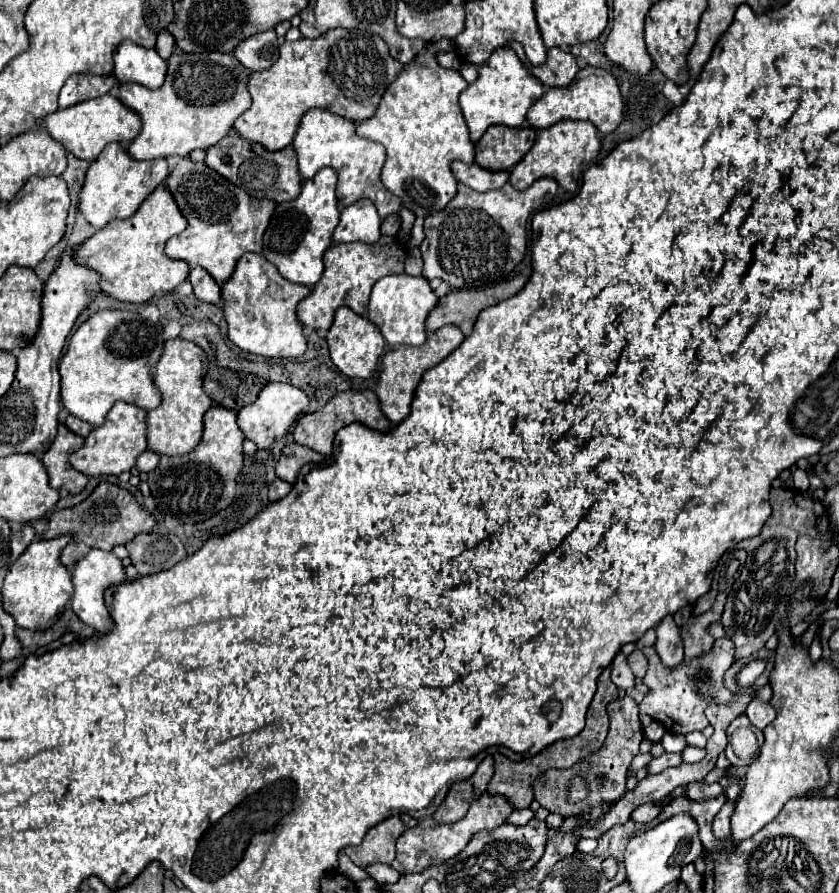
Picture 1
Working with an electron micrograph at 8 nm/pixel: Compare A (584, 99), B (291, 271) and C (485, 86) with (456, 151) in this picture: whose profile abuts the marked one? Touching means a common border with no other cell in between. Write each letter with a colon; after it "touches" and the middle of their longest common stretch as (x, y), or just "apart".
A: apart
B: apart
C: touches (463, 115)

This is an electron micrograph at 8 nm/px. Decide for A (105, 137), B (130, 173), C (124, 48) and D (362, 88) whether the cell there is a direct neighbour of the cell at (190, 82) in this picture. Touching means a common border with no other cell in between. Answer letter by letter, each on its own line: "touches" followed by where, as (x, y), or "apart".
A: touches (133, 112)
B: touches (141, 160)
C: touches (146, 86)
D: touches (250, 102)

